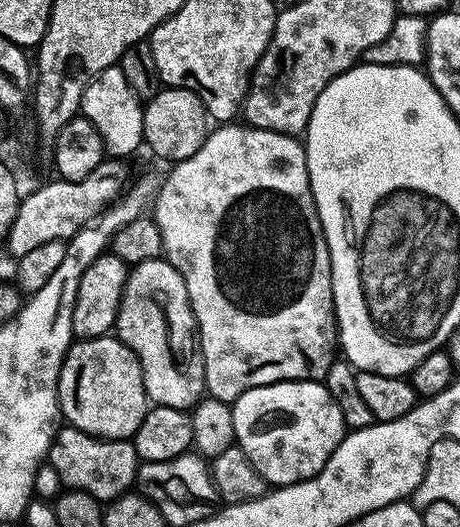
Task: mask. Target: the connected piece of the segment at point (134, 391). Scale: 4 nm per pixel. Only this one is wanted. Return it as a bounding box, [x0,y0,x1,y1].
[59,336,149,441]

